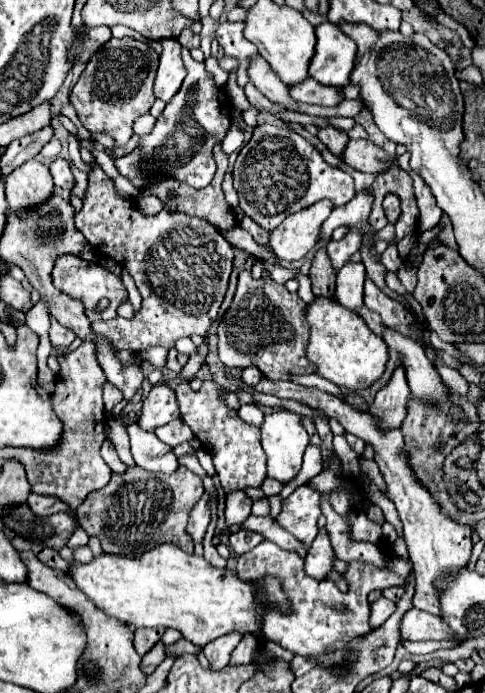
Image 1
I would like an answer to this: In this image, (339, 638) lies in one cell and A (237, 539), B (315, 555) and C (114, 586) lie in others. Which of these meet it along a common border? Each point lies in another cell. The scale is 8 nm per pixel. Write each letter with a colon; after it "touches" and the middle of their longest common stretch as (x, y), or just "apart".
A: touches (251, 549)
B: touches (309, 575)
C: touches (273, 605)

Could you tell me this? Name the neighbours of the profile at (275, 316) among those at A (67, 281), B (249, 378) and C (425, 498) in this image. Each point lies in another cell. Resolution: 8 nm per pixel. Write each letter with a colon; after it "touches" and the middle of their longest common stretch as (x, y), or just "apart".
A: apart
B: touches (256, 367)
C: touches (276, 380)

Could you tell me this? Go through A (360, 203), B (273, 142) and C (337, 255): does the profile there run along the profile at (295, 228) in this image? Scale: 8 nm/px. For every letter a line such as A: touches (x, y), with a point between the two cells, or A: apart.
A: touches (327, 217)
B: touches (303, 209)
C: apart

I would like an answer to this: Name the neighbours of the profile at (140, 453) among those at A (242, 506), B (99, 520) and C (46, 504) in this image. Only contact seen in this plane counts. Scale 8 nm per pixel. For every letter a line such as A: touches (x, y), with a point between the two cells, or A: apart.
A: apart
B: touches (156, 471)
C: apart

